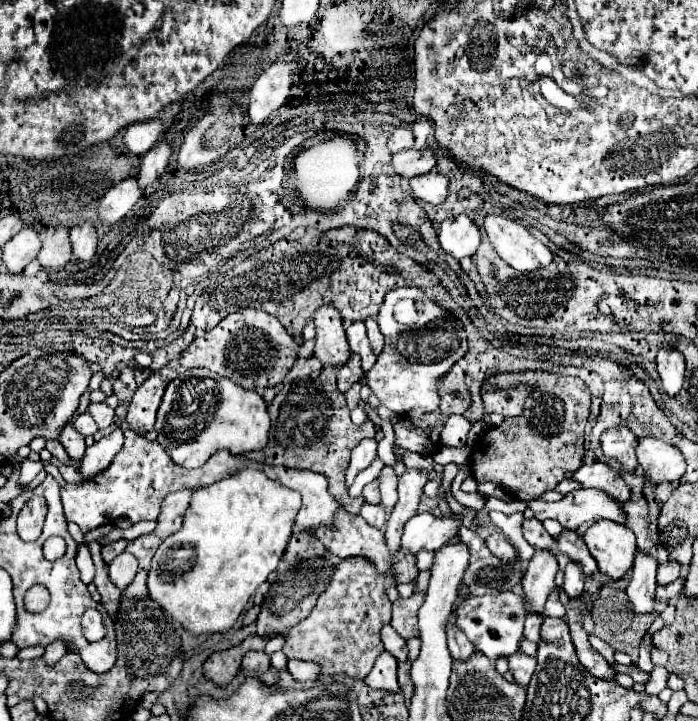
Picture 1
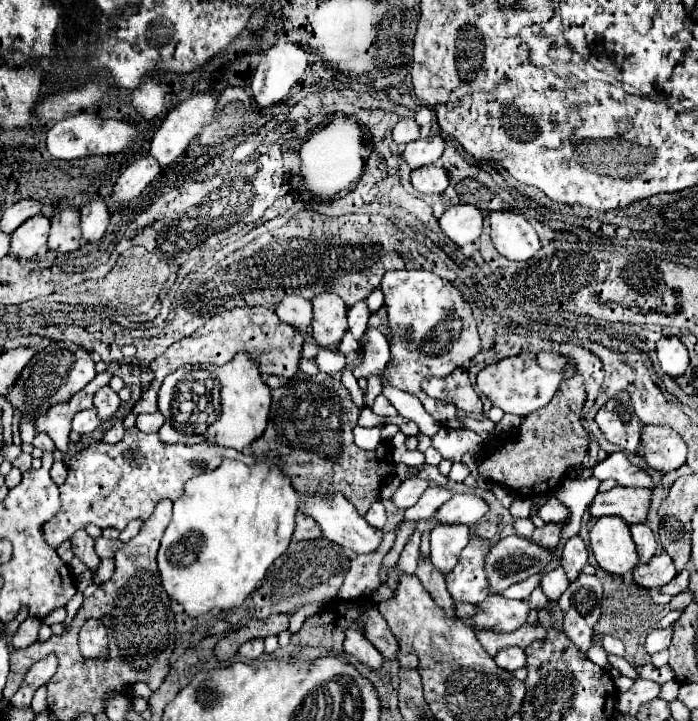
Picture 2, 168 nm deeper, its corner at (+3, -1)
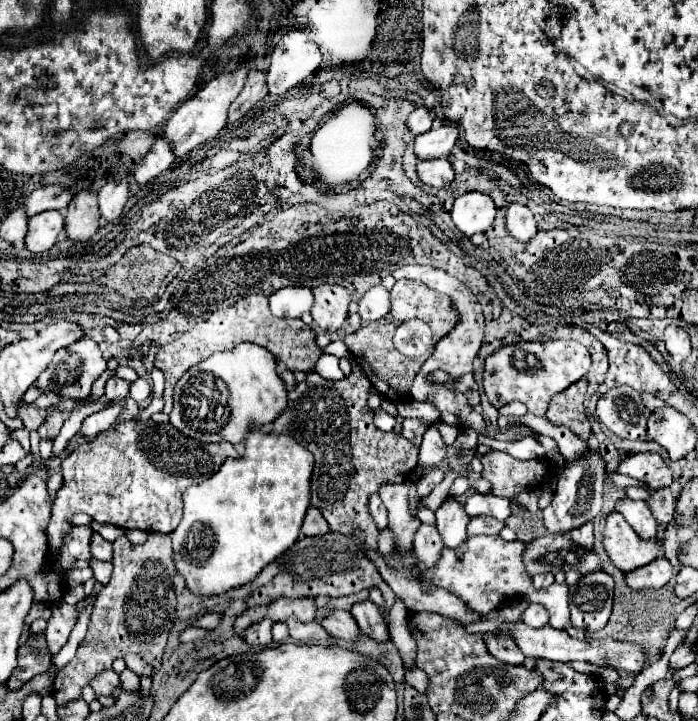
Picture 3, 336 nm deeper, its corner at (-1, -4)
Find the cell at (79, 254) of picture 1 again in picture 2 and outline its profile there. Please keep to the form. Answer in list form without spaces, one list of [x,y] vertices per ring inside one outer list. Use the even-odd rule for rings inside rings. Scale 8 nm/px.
[[[103,199],[91,201],[85,207],[81,207],[81,231],[83,241],[93,243],[99,241],[109,225],[109,207]]]

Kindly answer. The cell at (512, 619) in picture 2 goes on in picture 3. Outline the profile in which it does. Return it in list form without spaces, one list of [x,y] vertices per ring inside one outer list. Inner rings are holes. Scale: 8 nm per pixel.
[[[529,604],[527,610],[521,614],[521,622],[525,622],[531,628],[539,628],[547,624],[547,612],[539,604]]]

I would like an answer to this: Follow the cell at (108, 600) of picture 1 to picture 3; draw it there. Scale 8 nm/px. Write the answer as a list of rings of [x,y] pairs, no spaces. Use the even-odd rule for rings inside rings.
[[[73,526],[63,544],[63,554],[55,560],[55,566],[67,572],[73,560],[91,560],[91,538],[93,530],[89,526]]]

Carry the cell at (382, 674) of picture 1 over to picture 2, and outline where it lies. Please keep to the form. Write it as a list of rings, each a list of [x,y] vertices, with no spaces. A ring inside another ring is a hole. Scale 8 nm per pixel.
[[[347,629],[345,631],[343,651],[349,653],[351,657],[359,659],[369,669],[379,669],[381,667],[381,659],[383,659],[381,653],[365,639],[365,635],[359,629]]]

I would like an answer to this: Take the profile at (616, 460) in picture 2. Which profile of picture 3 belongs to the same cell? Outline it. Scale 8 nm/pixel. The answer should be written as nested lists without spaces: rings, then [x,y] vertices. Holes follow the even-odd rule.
[[[653,452],[629,454],[625,460],[621,460],[617,472],[643,482],[645,486],[649,486],[649,490],[671,486],[673,482],[671,470],[663,464],[663,458]]]

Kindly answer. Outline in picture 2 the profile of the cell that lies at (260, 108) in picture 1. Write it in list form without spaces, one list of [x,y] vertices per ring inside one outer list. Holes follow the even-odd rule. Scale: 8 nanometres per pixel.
[[[277,41],[261,59],[253,79],[251,79],[250,92],[253,93],[253,99],[259,107],[273,106],[281,102],[287,95],[291,95],[291,87],[295,87],[295,83],[299,83],[299,79],[303,79],[305,71],[307,71],[307,63],[315,61],[313,57],[313,49],[303,49],[301,45],[293,43],[293,41]]]

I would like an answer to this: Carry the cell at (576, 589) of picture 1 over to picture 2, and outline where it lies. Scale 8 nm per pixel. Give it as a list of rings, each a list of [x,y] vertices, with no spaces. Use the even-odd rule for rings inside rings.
[[[581,535],[571,537],[565,547],[563,547],[563,559],[561,559],[561,567],[565,569],[569,581],[575,581],[583,569],[583,565],[587,563],[587,547],[585,541],[581,539]]]

